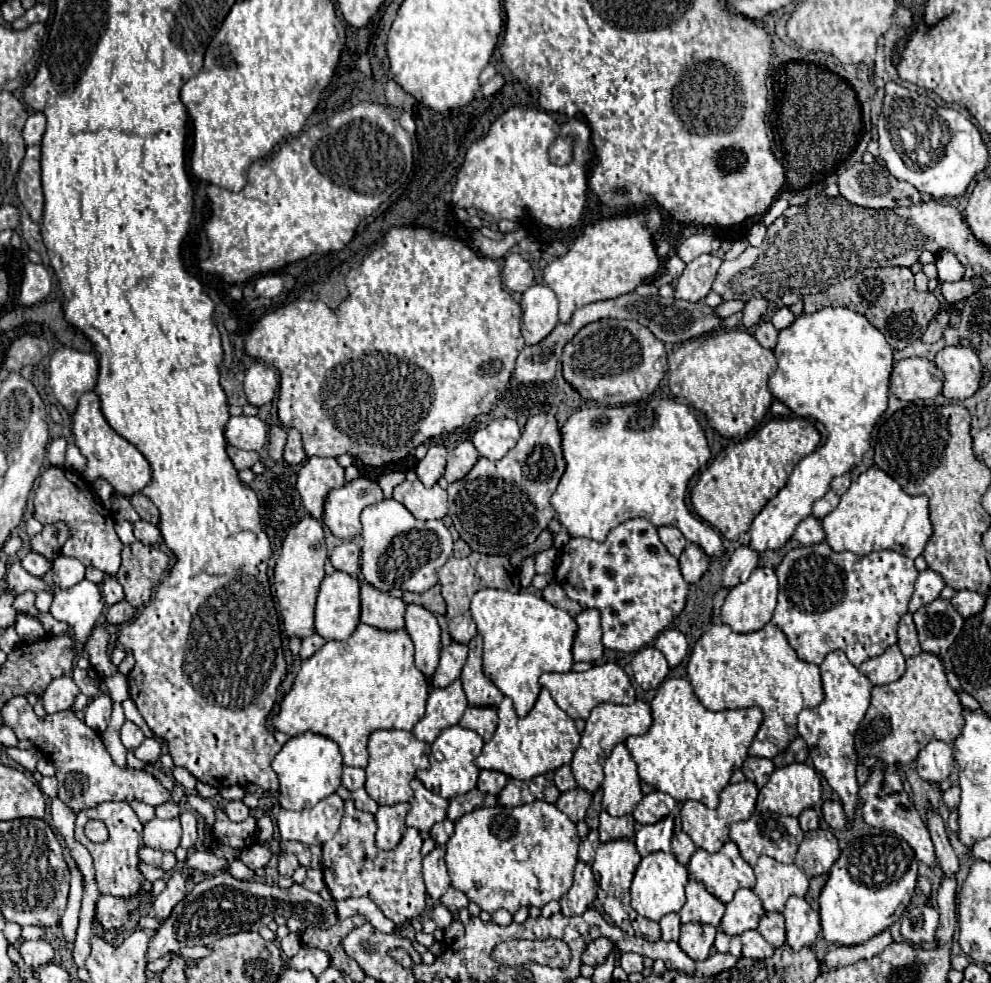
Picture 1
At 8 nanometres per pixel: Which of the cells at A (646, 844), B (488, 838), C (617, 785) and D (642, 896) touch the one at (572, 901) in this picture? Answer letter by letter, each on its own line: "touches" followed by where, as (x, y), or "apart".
A: apart
B: touches (572, 882)
C: apart
D: apart

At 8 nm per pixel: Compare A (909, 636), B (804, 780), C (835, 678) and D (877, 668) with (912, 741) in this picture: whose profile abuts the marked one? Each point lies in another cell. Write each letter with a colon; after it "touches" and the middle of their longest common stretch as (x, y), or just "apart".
A: touches (913, 656)
B: apart
C: touches (860, 721)
D: touches (894, 680)

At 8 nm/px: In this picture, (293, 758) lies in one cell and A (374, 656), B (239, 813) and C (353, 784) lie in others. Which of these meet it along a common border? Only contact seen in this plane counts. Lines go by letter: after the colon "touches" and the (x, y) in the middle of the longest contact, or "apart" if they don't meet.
A: touches (328, 738)
B: apart
C: touches (341, 775)

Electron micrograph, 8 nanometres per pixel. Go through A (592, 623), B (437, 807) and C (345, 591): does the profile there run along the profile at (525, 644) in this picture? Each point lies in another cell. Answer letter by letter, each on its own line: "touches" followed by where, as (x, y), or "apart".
A: touches (573, 639)
B: apart
C: apart

